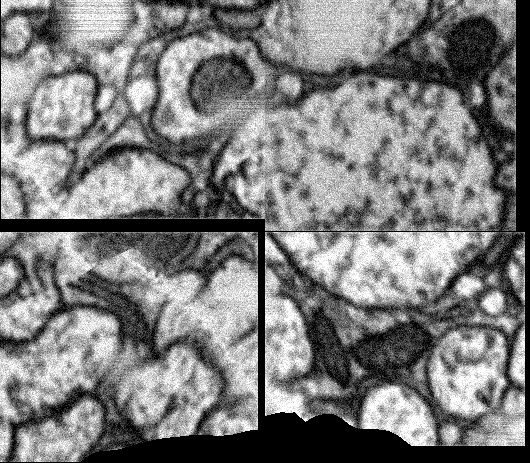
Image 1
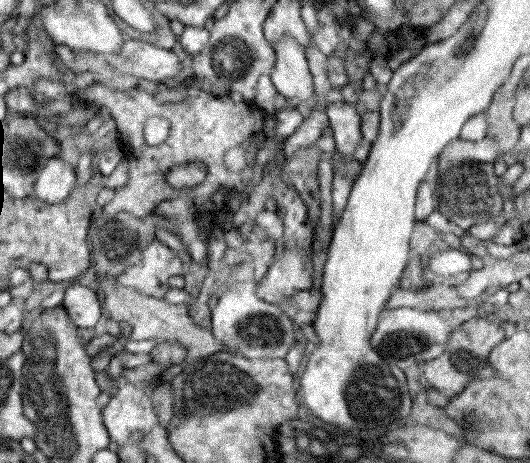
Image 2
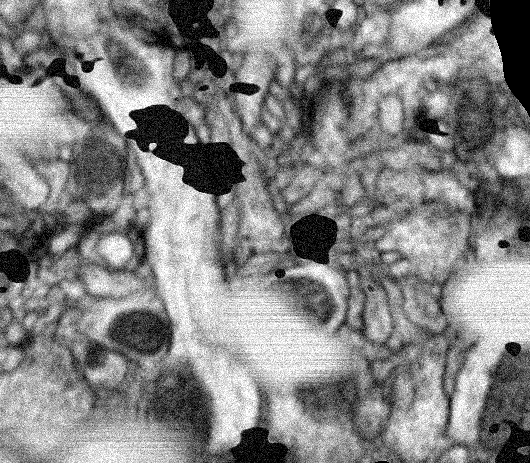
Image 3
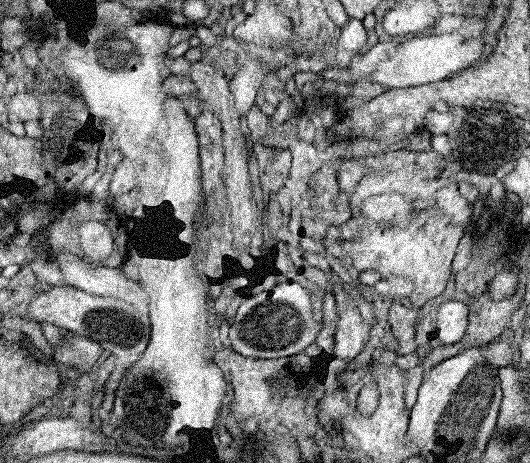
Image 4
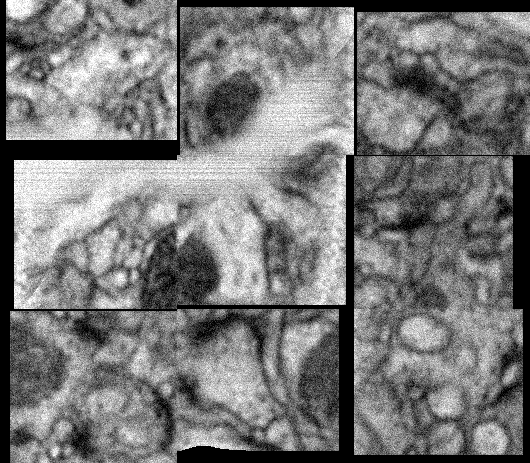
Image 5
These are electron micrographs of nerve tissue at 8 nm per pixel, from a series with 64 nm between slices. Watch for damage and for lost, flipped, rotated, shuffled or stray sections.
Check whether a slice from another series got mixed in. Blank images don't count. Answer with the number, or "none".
1

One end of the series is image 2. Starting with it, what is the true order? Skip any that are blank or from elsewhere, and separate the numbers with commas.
2, 3, 4, 5

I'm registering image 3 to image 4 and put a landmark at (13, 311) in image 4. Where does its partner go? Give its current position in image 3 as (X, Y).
(44, 333)

